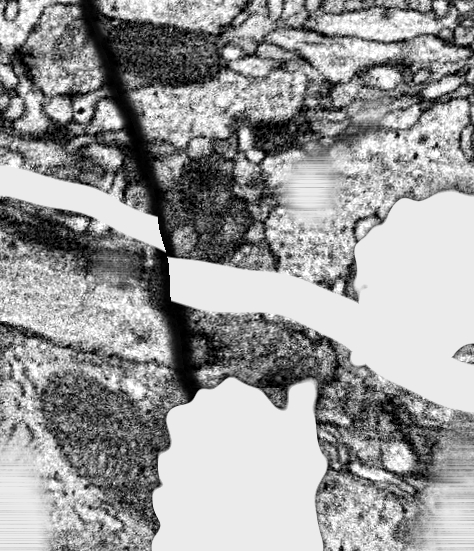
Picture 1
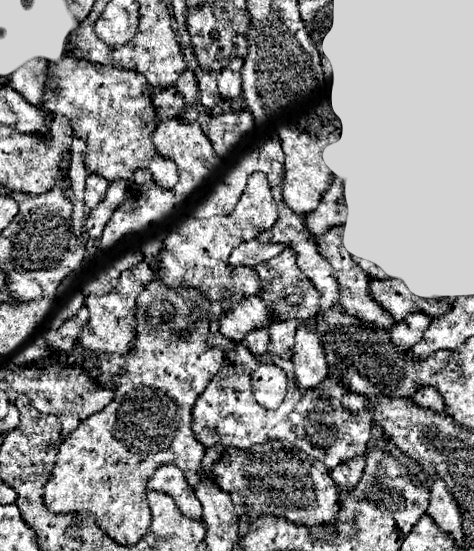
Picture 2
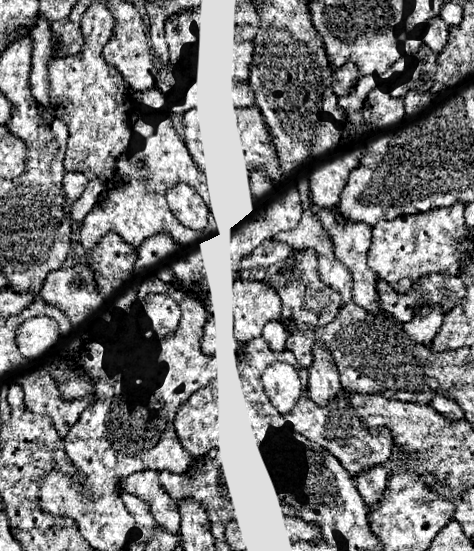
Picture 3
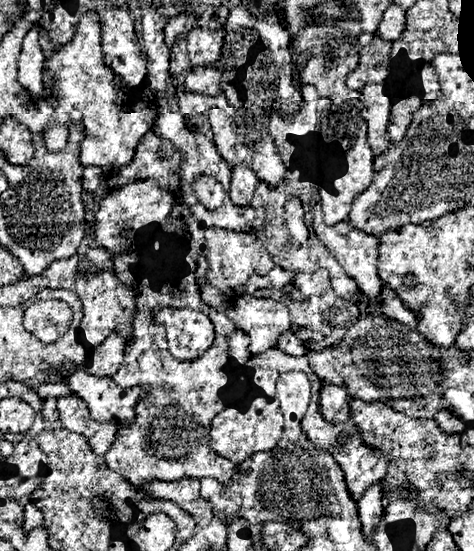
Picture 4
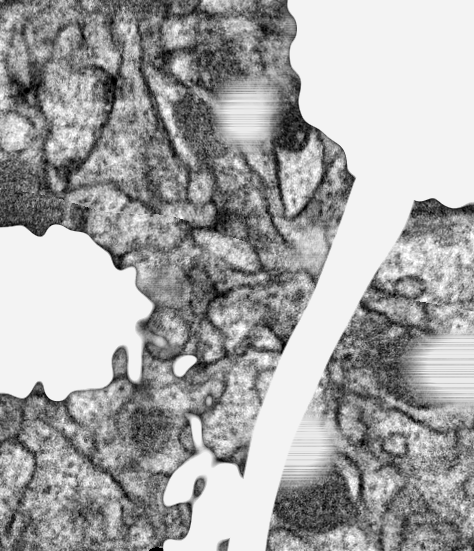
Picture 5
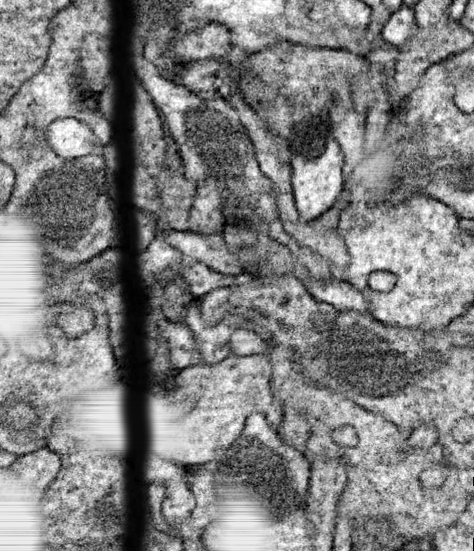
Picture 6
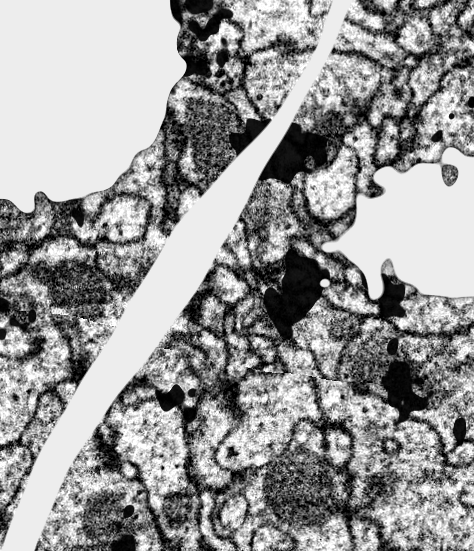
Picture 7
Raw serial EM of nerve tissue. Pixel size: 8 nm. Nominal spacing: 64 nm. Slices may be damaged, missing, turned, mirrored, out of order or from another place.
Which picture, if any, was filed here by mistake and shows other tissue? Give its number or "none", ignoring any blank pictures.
1

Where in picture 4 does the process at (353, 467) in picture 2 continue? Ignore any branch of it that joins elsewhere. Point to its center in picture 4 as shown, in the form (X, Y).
(370, 503)

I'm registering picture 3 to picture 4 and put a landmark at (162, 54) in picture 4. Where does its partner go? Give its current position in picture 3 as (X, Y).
(165, 63)

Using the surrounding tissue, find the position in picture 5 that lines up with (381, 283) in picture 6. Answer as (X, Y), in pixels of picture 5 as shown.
(409, 289)

